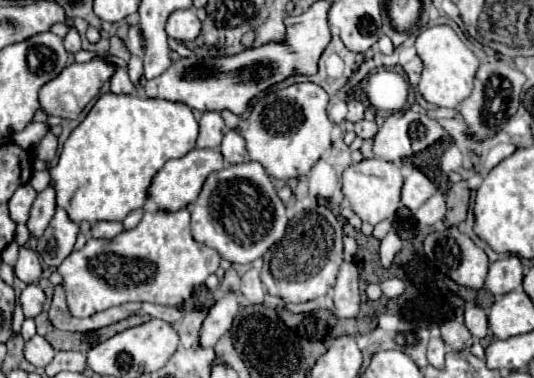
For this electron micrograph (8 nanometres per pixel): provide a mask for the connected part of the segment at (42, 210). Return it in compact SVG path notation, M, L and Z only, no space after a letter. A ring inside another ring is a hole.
M53 182L37 196L37 200L33 202L33 208L31 208L31 216L29 216L29 230L33 236L41 236L45 232L45 228L49 226L51 218L55 214L55 188L53 188Z

